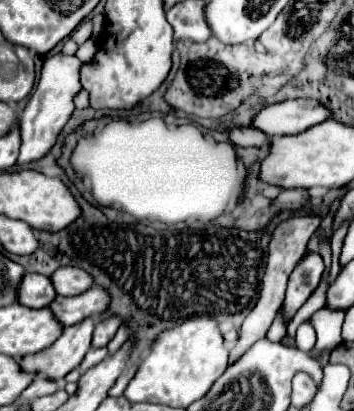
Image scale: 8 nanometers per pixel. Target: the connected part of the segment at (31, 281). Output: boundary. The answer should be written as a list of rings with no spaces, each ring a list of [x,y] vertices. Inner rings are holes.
[[[25,274],[23,284],[19,288],[19,304],[29,308],[45,308],[57,298],[55,286],[51,278],[41,274]]]

